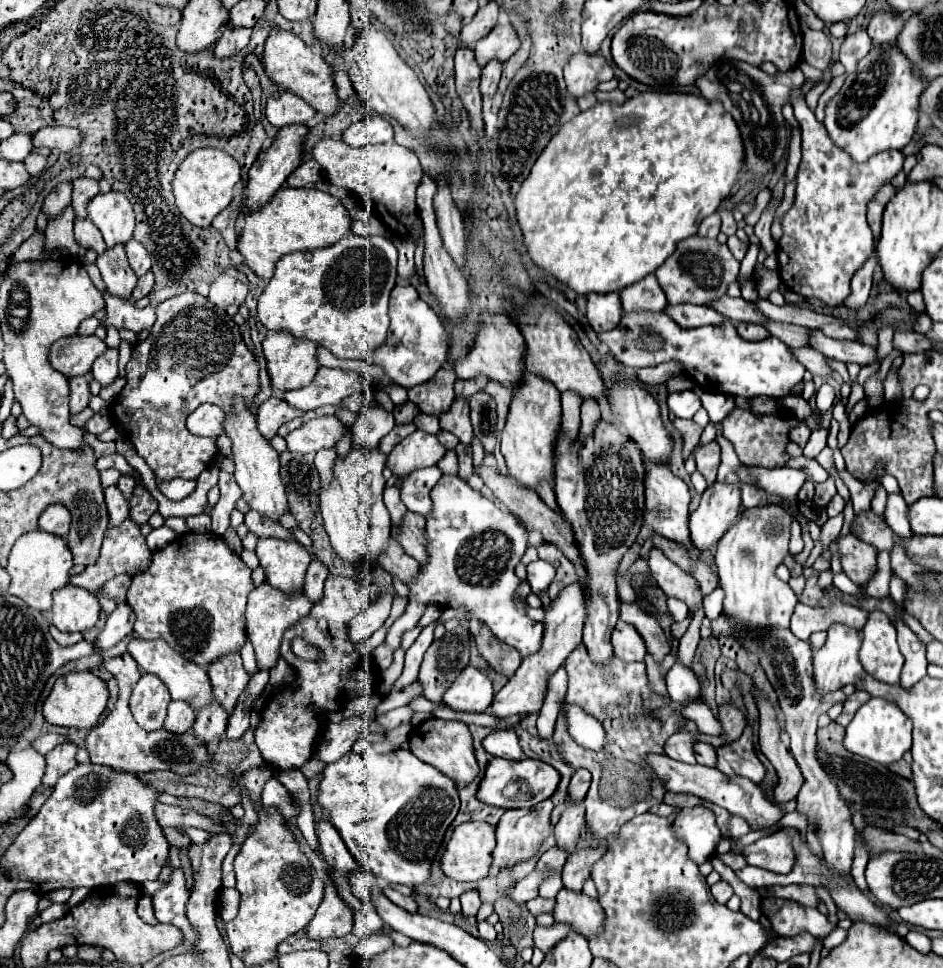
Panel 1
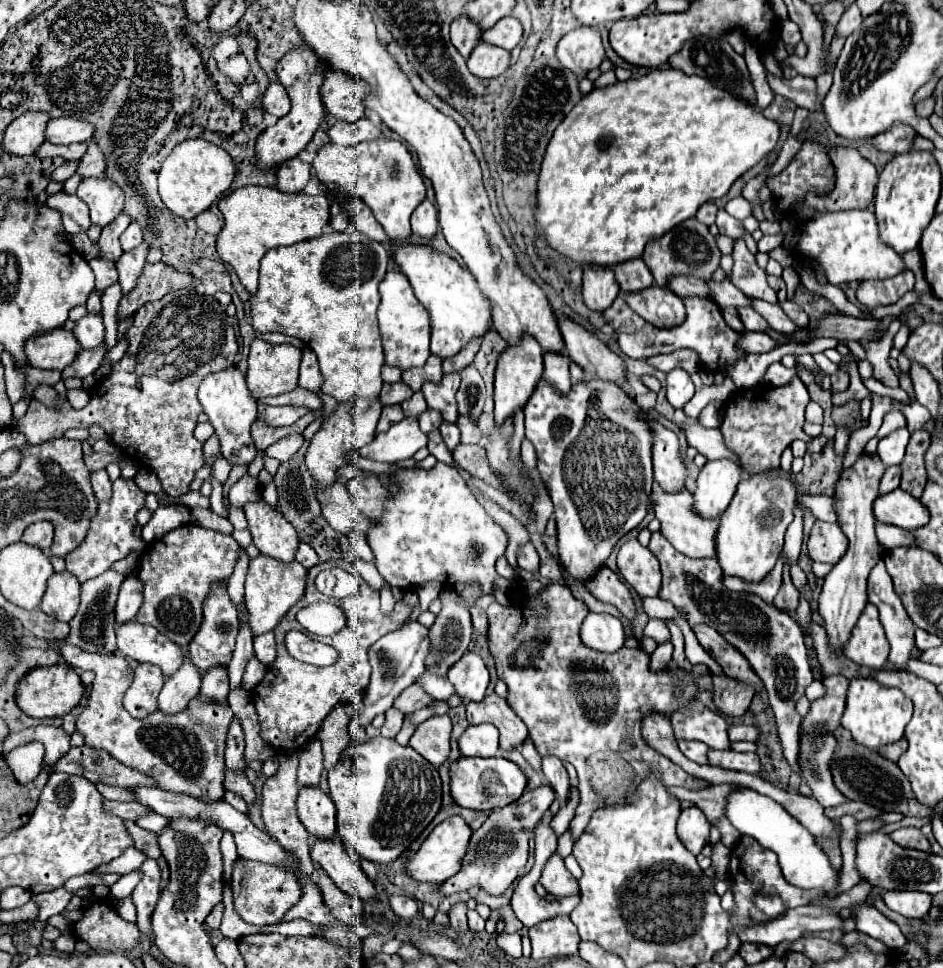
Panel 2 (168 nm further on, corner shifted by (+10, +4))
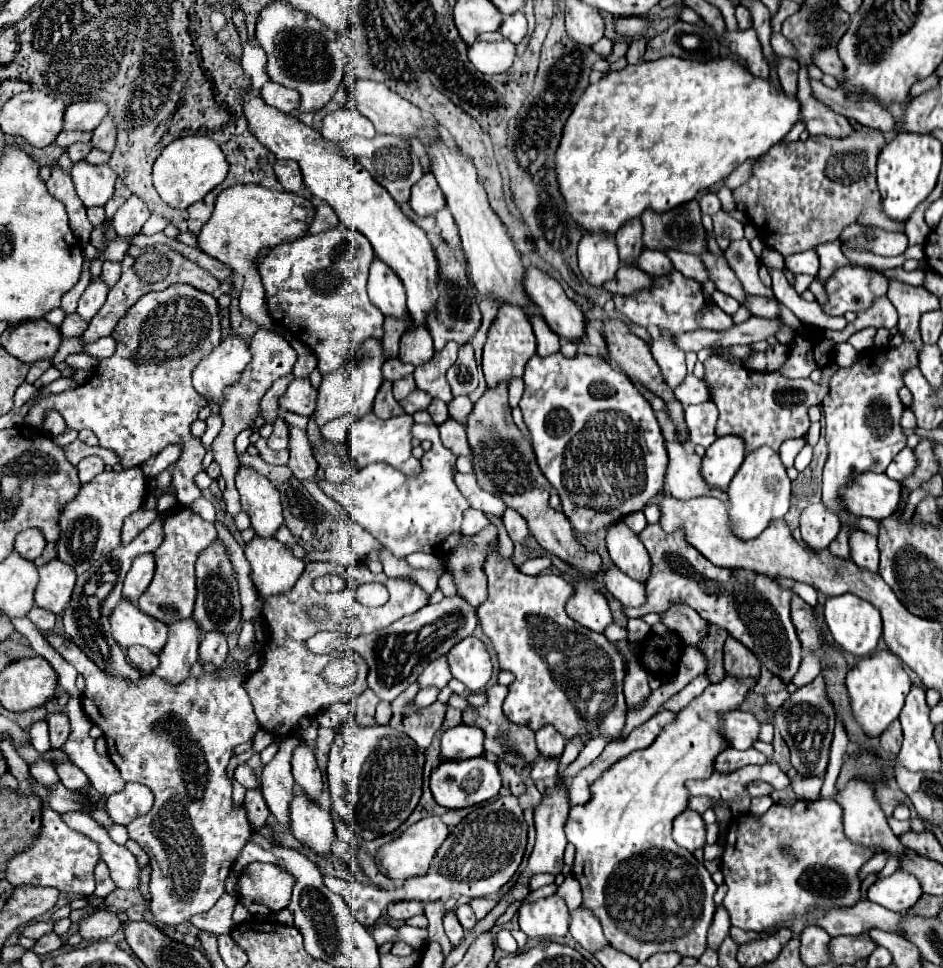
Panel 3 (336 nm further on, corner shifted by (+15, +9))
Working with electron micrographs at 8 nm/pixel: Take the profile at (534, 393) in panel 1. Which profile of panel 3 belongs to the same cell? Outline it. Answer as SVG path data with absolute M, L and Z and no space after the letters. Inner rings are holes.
M500 305L498 317L488 331L488 339L484 345L484 357L482 357L482 369L484 369L488 387L494 389L504 381L520 379L524 375L526 363L532 359L534 353L536 353L536 339L534 339L528 317L524 317L524 311L516 309L514 305Z

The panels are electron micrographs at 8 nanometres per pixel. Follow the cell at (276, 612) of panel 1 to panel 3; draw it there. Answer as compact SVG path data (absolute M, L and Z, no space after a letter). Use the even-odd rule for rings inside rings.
M254 537L246 547L244 555L250 563L250 577L258 599L266 601L272 595L286 595L304 571L304 561L296 559L288 547L276 539Z

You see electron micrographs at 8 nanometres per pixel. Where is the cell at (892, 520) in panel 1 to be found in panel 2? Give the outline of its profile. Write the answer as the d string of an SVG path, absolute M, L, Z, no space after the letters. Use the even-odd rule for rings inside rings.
M891 466L891 468L885 472L883 480L881 480L879 494L887 494L887 492L899 488L899 480L901 480L901 466Z

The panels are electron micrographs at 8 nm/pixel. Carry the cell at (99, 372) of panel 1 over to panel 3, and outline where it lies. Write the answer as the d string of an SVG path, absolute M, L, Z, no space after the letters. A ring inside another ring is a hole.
M96 279L94 283L88 285L88 289L84 291L84 295L80 297L76 313L78 313L84 321L90 321L90 319L100 311L100 307L104 305L106 295L108 295L108 287L102 283L102 279Z

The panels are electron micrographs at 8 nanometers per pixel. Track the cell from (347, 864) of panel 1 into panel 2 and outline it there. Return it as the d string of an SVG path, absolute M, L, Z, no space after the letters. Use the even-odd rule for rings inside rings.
M301 786L297 796L299 820L315 838L333 838L335 806L319 786Z

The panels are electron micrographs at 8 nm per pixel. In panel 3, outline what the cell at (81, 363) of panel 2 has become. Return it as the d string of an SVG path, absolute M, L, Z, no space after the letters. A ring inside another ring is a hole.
M156 245L156 247L148 247L148 249L140 249L140 247L130 247L124 261L122 261L122 277L120 281L110 289L108 299L104 303L104 307L100 309L100 313L90 321L88 329L80 335L82 345L90 345L94 341L98 341L100 337L106 337L114 331L116 323L120 317L124 317L124 313L146 293L150 291L162 291L174 283L188 283L204 293L216 293L220 287L220 281L214 279L208 271L200 269L196 263L184 259L180 253L172 251L166 245Z

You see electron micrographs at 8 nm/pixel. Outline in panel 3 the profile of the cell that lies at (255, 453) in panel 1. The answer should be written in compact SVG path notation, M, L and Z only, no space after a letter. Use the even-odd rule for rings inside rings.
M230 335L214 349L214 353L210 353L194 369L192 383L196 393L206 401L222 405L226 399L224 389L240 381L242 371L246 369L248 363L250 363L248 343Z

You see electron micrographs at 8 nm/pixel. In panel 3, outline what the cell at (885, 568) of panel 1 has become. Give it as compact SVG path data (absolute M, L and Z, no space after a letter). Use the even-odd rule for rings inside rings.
M852 593L828 597L826 605L824 605L824 619L828 623L828 629L832 633L836 647L840 647L842 651L846 651L854 657L870 657L876 653L878 641L882 637L882 619L880 619L880 613L872 607L872 603L860 599Z

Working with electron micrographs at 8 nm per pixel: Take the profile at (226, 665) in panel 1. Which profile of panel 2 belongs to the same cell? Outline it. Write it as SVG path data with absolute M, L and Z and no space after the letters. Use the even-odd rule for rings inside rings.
M213 582L213 590L209 590L209 598L205 598L201 628L195 634L193 642L189 644L193 664L201 672L205 672L211 666L227 666L235 648L237 632L239 632L239 618L237 618L237 608L227 594L227 582Z

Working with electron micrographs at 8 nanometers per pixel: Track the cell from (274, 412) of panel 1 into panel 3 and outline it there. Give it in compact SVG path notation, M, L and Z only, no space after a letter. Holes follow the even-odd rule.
M294 379L286 393L278 399L282 411L290 411L302 417L310 417L316 407L316 389L312 389L308 379Z

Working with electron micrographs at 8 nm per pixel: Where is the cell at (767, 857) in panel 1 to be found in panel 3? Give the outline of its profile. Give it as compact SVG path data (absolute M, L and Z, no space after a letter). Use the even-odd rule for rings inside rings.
M798 801L794 807L772 805L760 821L752 821L752 817L740 815L730 823L726 849L722 855L724 883L728 885L722 907L730 913L732 925L744 931L768 933L776 925L786 925L794 933L802 933L802 929L808 925L802 915L810 907L848 907L860 901L858 871L872 855L874 853L870 849L860 849L860 845L852 845L852 841L844 837L842 809L834 801ZM782 845L792 849L794 859L782 851Z

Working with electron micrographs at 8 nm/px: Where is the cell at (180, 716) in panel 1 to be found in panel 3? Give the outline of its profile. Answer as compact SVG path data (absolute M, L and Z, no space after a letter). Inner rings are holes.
M188 619L170 625L168 643L158 655L160 665L156 667L156 675L172 685L180 685L190 677L190 669L198 661L198 645L200 631L196 629L196 623Z

